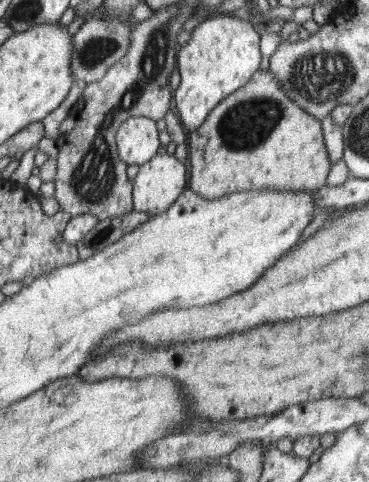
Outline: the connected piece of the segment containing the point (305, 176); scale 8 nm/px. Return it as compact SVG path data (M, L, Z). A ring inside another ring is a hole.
M259 69L249 81L227 95L209 113L196 130L188 132L188 159L192 171L189 187L205 199L221 198L247 190L318 190L332 168L325 147L323 127L320 120L305 112L281 89L279 78L269 70Z

